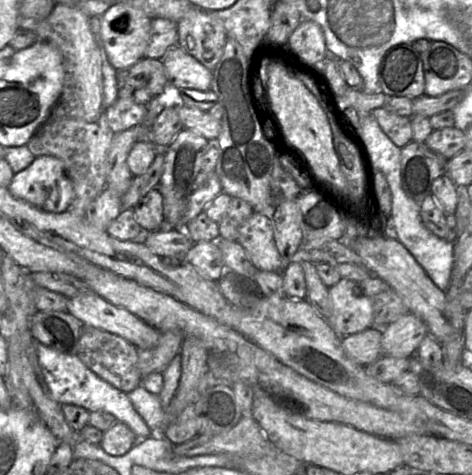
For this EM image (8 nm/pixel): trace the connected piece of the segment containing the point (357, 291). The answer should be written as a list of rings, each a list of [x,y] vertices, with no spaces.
[[[341,278],[329,287],[331,315],[327,320],[336,334],[345,337],[373,325],[373,306],[358,282]]]

